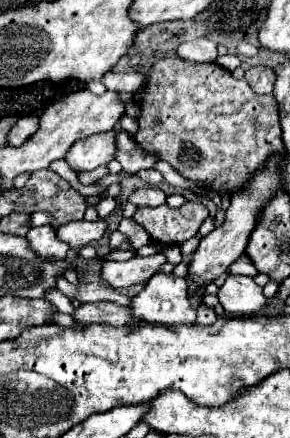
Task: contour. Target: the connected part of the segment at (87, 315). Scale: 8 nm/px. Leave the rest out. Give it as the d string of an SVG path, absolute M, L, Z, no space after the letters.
M92 302L92 304L80 304L72 318L80 324L80 326L88 326L88 324L112 324L112 326L122 326L122 324L130 324L136 322L136 318L130 314L130 310L126 306L118 306L114 302Z

